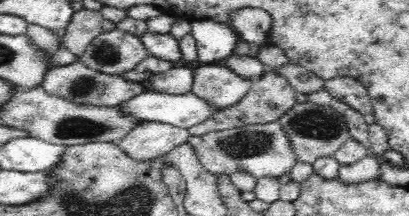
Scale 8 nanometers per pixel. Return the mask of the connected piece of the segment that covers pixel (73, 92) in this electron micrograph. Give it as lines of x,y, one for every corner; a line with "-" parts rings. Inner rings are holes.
80,60
68,65
52,67
44,76
41,84
52,96
69,100
76,104
87,104
97,107
115,107
142,94
146,87
143,83
126,80
122,75
104,74
82,64

